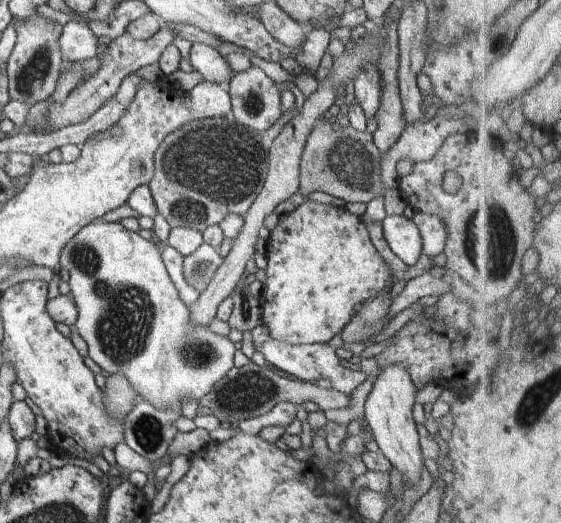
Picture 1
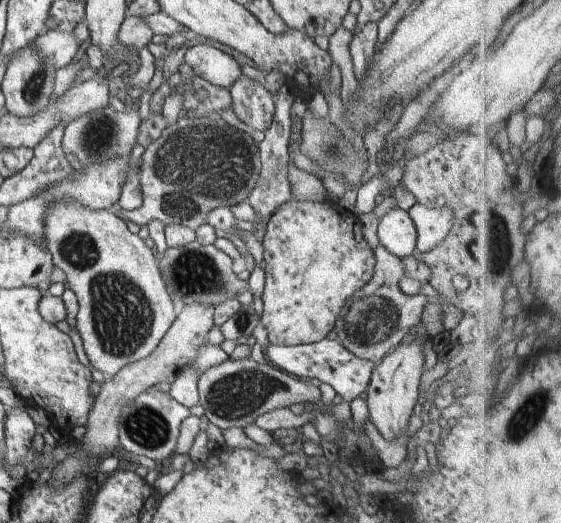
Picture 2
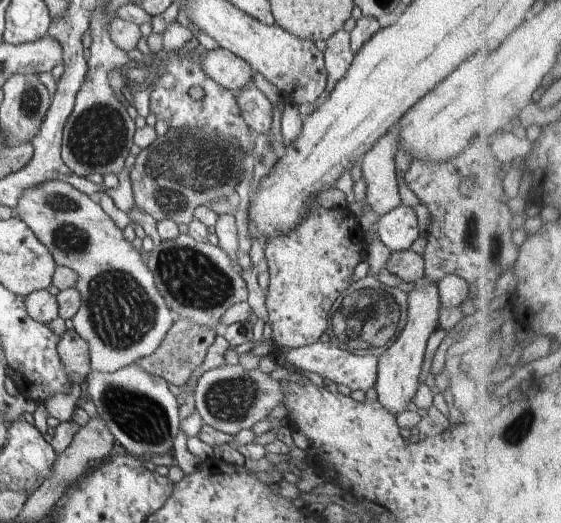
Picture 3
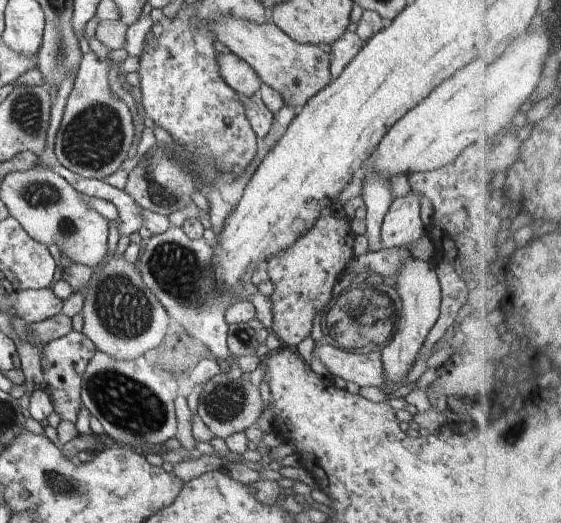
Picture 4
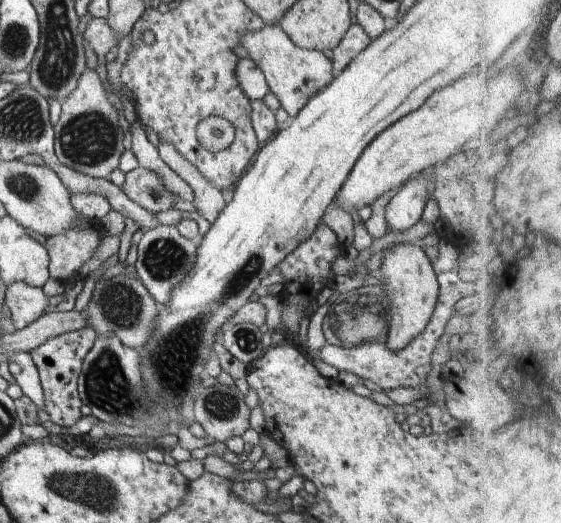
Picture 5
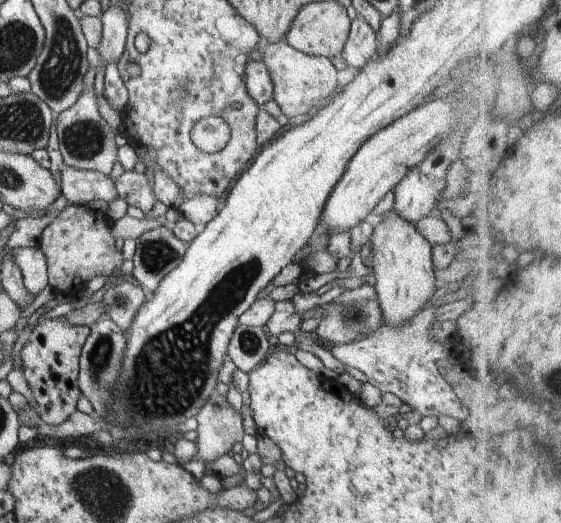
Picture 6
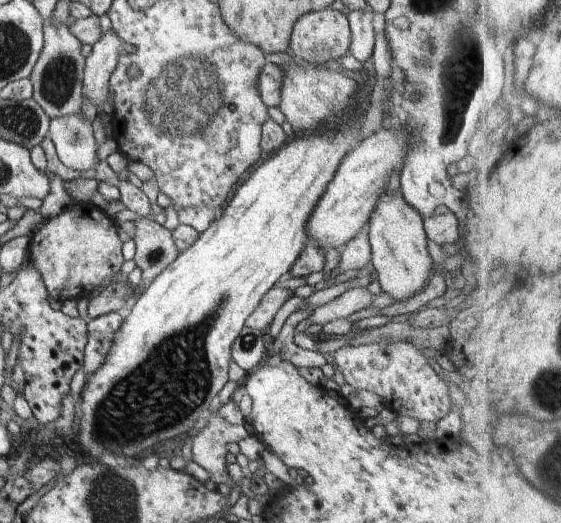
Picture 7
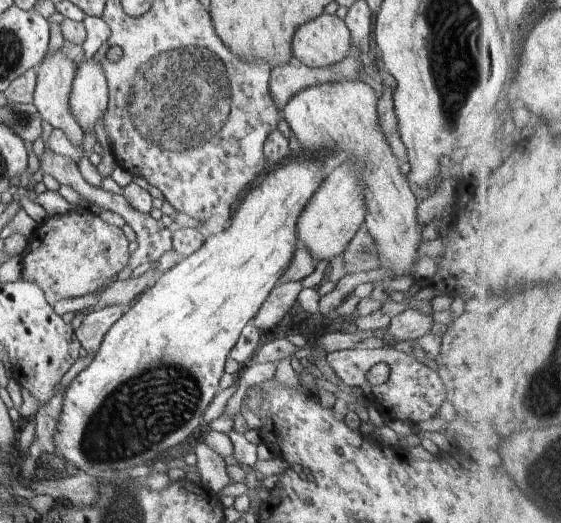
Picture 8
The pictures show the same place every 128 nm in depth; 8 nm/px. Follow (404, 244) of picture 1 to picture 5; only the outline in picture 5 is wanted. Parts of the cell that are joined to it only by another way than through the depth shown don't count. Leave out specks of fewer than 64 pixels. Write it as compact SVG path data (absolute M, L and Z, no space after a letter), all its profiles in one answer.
M432 166L413 177L410 177L399 189L398 193L395 196L392 196L392 199L388 202L388 205L385 209L385 220L387 222L387 230L397 231L406 230L412 225L415 225L422 216L422 211L426 202L429 198L434 197L437 186L435 184L436 179L434 179L434 169Z

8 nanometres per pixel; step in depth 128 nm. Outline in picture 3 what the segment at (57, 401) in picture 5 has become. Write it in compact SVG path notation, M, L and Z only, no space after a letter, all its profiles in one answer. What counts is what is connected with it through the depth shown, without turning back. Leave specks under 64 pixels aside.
M67 330L58 341L58 354L68 375L70 388L82 384L91 371L89 344L75 330Z

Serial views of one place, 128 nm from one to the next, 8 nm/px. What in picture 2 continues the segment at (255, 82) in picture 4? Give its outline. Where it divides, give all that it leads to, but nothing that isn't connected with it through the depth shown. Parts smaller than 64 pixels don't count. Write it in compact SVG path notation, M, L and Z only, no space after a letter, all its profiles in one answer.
M195 45L189 48L185 52L184 59L192 67L193 75L205 78L209 83L219 87L229 89L236 82L236 79L242 76L241 66L236 63L236 60L230 54L211 45Z

